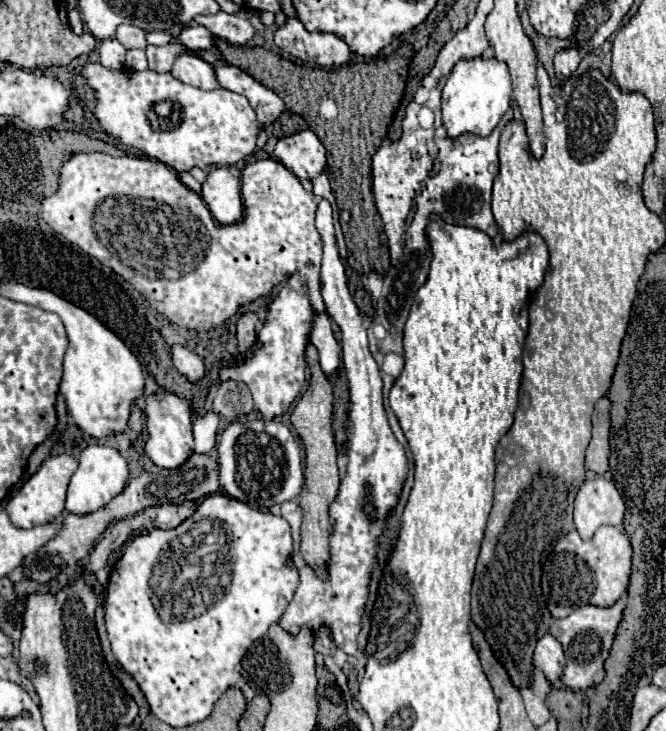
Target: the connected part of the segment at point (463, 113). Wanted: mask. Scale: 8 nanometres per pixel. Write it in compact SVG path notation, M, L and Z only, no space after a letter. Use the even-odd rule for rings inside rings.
M470 57L460 59L444 85L442 91L442 119L446 133L450 137L458 137L460 133L476 133L486 137L498 125L500 117L510 107L510 73L508 65L496 57Z

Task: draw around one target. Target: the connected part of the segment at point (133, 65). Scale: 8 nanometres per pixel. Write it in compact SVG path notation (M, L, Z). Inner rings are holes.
M130 49L126 53L126 67L132 71L144 71L144 61L146 57L144 57L144 51L140 49Z

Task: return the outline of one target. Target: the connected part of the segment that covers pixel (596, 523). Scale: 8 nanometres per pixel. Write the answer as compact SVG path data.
M610 479L584 481L574 499L574 525L582 539L590 539L602 525L622 525L626 505Z

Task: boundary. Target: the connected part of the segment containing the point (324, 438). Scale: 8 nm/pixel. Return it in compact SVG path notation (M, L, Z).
M312 343L306 347L306 363L310 365L310 385L290 415L290 421L294 429L298 431L304 443L304 451L306 451L306 471L304 471L306 485L300 495L300 507L304 511L300 553L320 579L328 579L328 571L326 571L328 559L330 559L328 507L336 499L338 485L340 485L338 465L336 465L336 445L334 445L334 435L332 435L332 385L318 365L318 349Z

